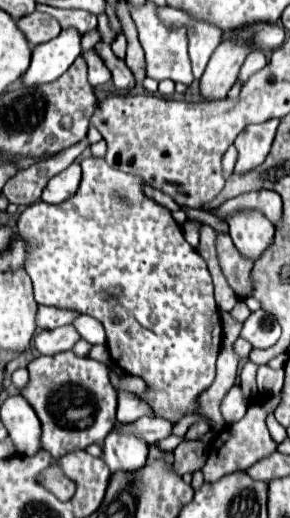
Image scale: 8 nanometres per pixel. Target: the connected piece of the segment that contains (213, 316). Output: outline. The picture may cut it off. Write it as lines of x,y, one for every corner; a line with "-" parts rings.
98,157
82,159
80,167
82,167
82,181
80,181
78,191
70,199
66,199
66,201
62,201
58,205
50,205
50,203
44,203
44,201
28,205
22,211
22,215
18,217
18,223
16,223
20,237
26,241
26,263
24,263
24,269
26,269
26,273
32,279
36,301
40,305
54,305
54,307
74,309
78,313
84,313
84,315
90,315
90,317
98,319
104,325
104,329
106,329
106,337
108,337
106,347
110,351
112,361
116,361
126,373
138,375
138,377
142,377
148,383
150,391
142,399
148,405
152,405
152,409
156,411
158,417
166,417
170,421
180,421
184,415
194,411
198,395
206,387
210,387
210,383
214,381
214,375
216,375
216,367
214,365
216,365
216,357
218,357
220,343
222,343
222,319
220,319
218,307
214,303
210,273
206,269
204,259
198,255
198,251
186,243
186,239
182,235
182,227
172,219
172,213
166,207
158,205
156,201
152,201
150,197
144,195
144,181
142,181
142,177
126,175
122,171
114,171
114,169
110,169
110,165
106,165
104,159
98,159

